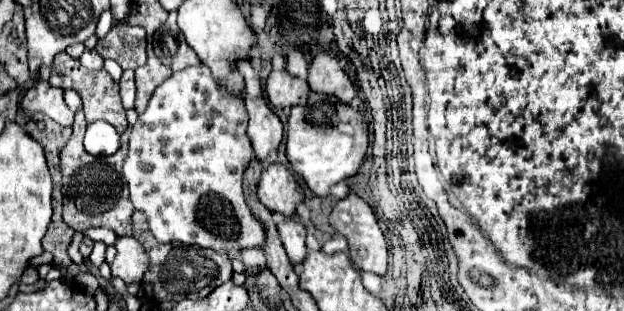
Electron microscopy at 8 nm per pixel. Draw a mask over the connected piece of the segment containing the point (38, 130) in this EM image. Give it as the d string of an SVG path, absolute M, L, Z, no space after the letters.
M40 116L40 122L28 122L26 132L30 136L34 136L34 140L44 148L54 188L60 190L62 180L60 180L60 168L58 168L58 162L60 162L58 154L60 154L62 146L68 142L68 138L72 134L72 128L64 128L64 126L56 124L52 118Z

